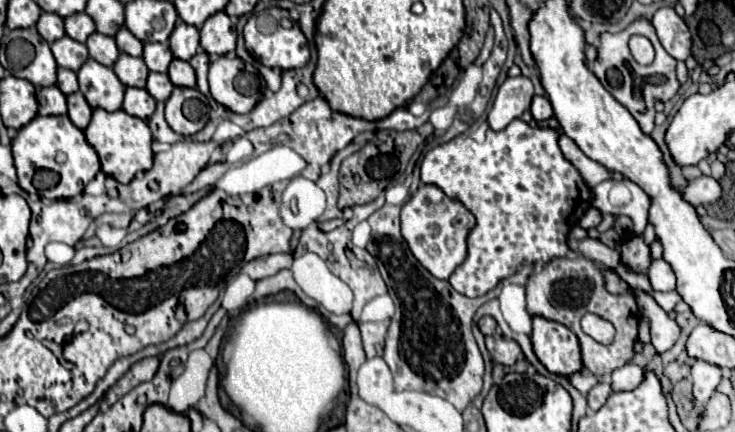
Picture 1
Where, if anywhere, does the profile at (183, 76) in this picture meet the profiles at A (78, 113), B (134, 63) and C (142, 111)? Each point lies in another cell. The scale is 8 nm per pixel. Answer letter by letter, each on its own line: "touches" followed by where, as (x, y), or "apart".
A: apart
B: apart
C: apart

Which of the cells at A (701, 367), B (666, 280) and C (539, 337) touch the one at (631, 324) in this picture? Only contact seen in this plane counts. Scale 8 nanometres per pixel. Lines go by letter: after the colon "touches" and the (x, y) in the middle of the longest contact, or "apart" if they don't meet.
A: apart
B: apart
C: touches (571, 330)

